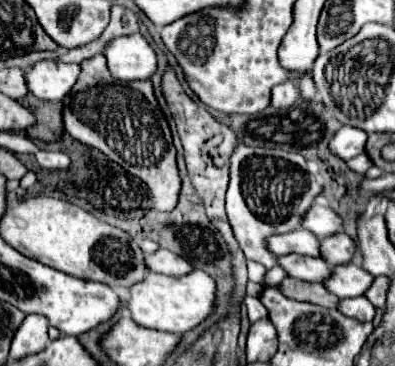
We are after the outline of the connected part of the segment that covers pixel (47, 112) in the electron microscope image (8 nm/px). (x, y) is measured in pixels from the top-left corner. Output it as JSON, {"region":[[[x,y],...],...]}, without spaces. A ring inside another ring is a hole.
{"region":[[[28,93],[24,103],[30,104],[28,108],[39,119],[35,127],[27,129],[27,135],[31,139],[39,139],[39,141],[49,143],[49,141],[59,141],[63,137],[63,133],[65,133],[65,127],[63,127],[63,103],[42,101],[31,93]]]}

